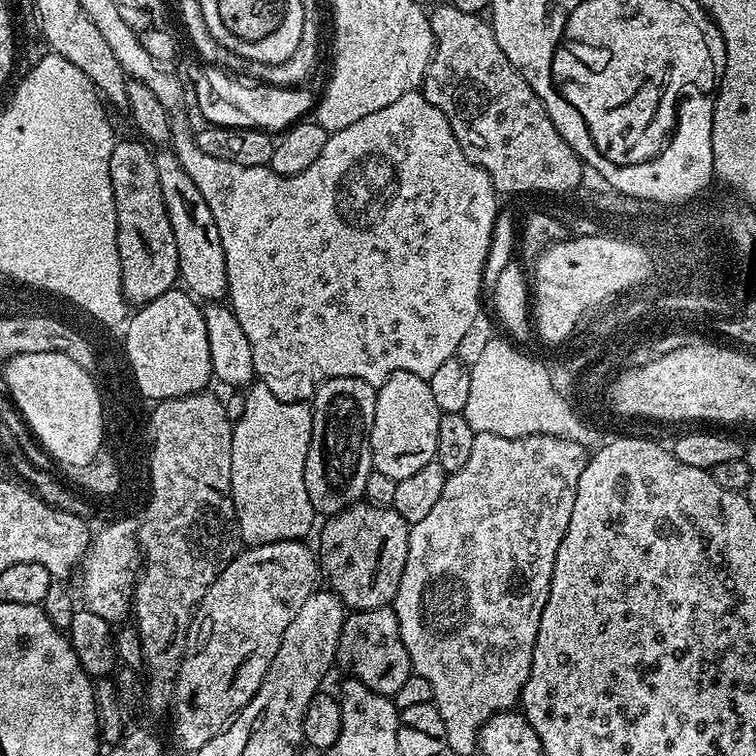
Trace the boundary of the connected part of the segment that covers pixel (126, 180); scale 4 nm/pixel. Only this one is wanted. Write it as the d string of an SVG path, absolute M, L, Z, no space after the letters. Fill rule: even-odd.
M117 139L110 154L110 182L114 190L114 206L118 222L118 258L122 274L122 290L129 305L148 304L158 294L166 294L177 283L178 246L174 242L174 230L170 230L170 218L166 214L166 202L162 198L162 186L158 182L156 157L153 149L143 139Z

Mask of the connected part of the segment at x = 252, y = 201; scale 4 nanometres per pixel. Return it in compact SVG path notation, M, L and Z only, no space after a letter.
M423 91L402 94L402 98L390 102L390 106L382 106L382 110L366 114L366 118L358 118L358 122L350 122L346 130L331 133L326 146L322 146L322 154L318 154L306 170L293 176L278 174L271 166L259 164L247 168L238 166L238 162L226 162L206 154L206 150L198 146L193 129L188 129L187 122L179 118L172 121L170 148L176 153L178 162L182 162L186 174L190 174L194 186L198 186L202 198L206 198L210 214L214 214L218 238L222 238L222 254L226 254L227 303L238 318L246 338L250 338L250 354L254 354L258 380L265 383L278 399L290 403L307 401L316 395L317 387L325 380L339 376L362 378L377 386L384 384L392 372L409 372L429 380L442 362L453 359L459 353L456 351L460 343L467 338L468 331L480 316L480 304L482 306L485 295L484 267L490 254L491 236L498 213L498 193L490 174L486 174L486 170L474 163L462 146L458 146L458 138L454 138L454 130L450 130L446 114L430 103Z

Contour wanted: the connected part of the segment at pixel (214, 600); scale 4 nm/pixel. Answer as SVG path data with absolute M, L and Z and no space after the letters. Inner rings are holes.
M296 539L245 547L237 552L226 570L218 574L202 602L196 605L170 709L172 736L188 754L206 746L206 742L217 736L241 712L246 702L258 694L258 686L262 686L262 678L266 678L266 670L270 662L274 662L274 654L278 654L286 626L294 622L294 614L302 610L302 602L306 602L317 587L318 556L306 544L303 539Z

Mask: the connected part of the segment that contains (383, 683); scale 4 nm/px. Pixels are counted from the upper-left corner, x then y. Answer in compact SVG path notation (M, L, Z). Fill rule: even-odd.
M391 607L371 608L365 612L353 611L342 626L336 658L339 667L344 667L349 677L360 680L370 686L370 690L389 698L395 697L402 682L413 675L410 654L406 652L398 618Z

